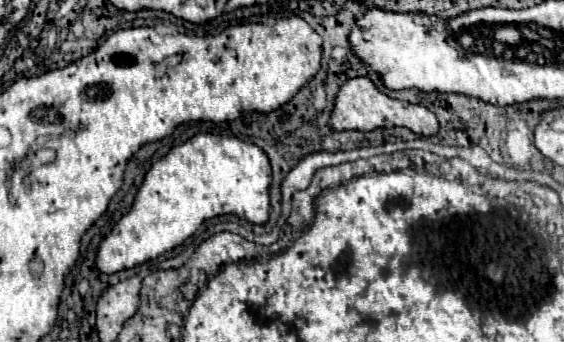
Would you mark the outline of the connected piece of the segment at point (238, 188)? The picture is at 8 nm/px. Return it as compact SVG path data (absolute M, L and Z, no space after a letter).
M198 134L174 146L144 176L132 210L120 218L112 232L100 242L96 266L114 274L180 246L204 220L234 214L250 224L266 224L270 212L270 160L256 144L234 136Z

